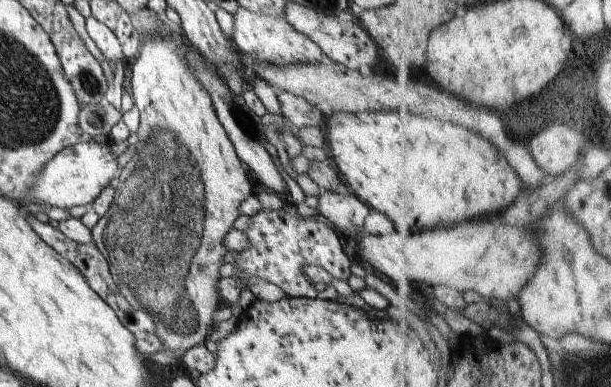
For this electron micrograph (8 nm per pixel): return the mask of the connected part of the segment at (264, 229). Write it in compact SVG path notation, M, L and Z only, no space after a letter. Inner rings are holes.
M284 209L262 210L253 217L250 217L250 227L244 232L249 238L249 246L246 247L238 256L235 264L238 265L238 274L235 277L248 278L260 276L268 282L279 286L288 297L300 297L315 299L317 295L314 285L309 282L304 274L303 268L308 264L323 266L333 278L346 281L350 278L350 260L342 250L342 244L338 239L339 235L328 222L320 217L301 217L294 212L286 212Z

